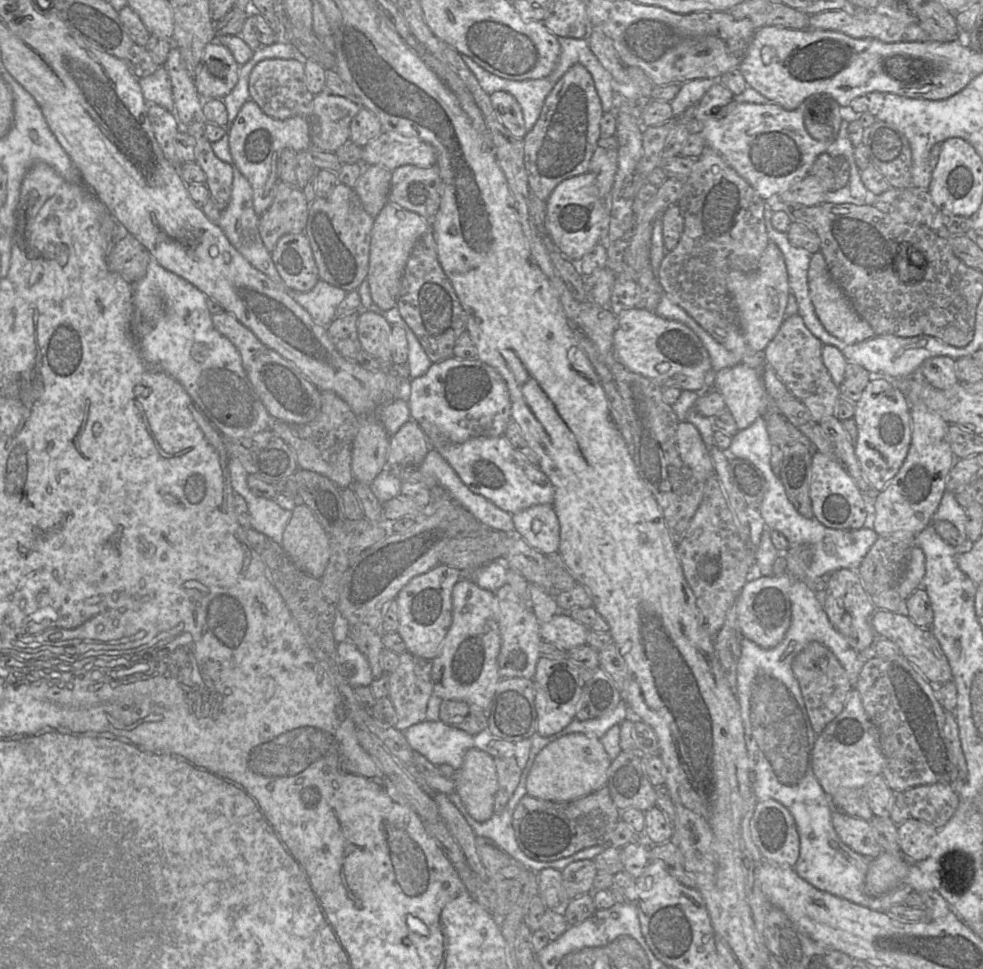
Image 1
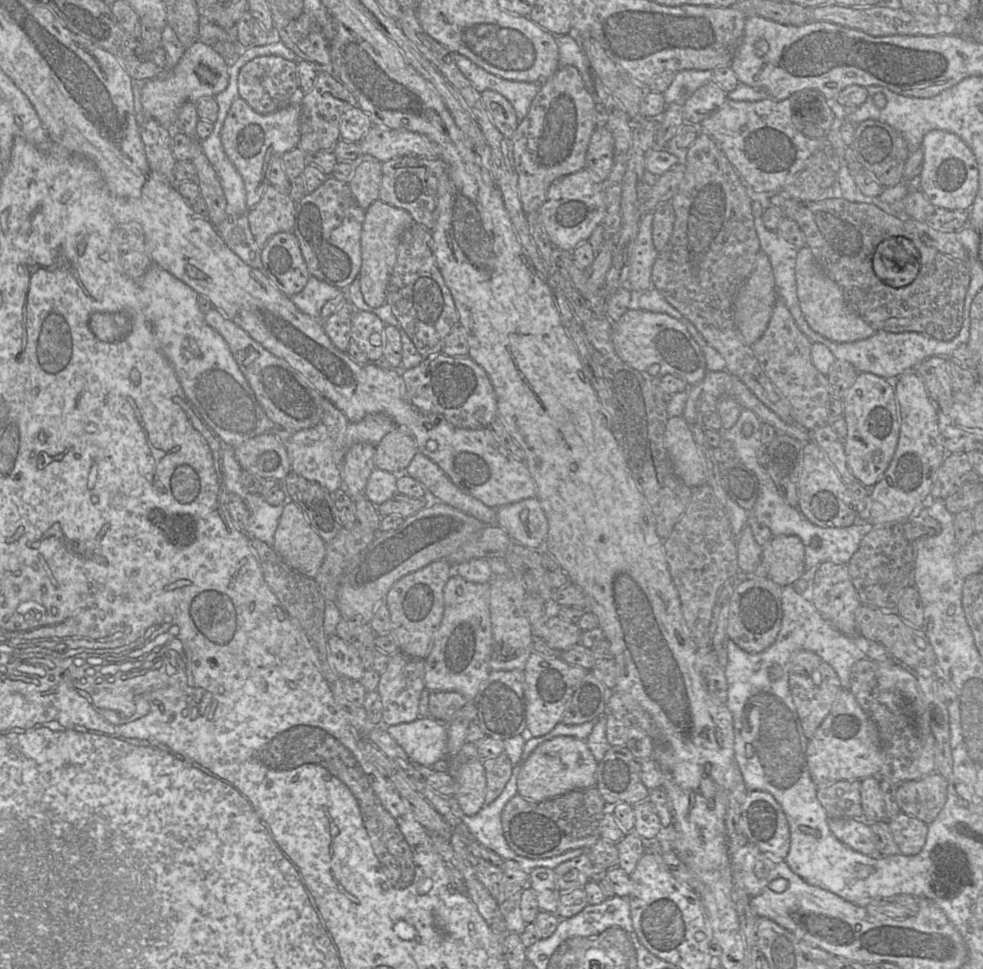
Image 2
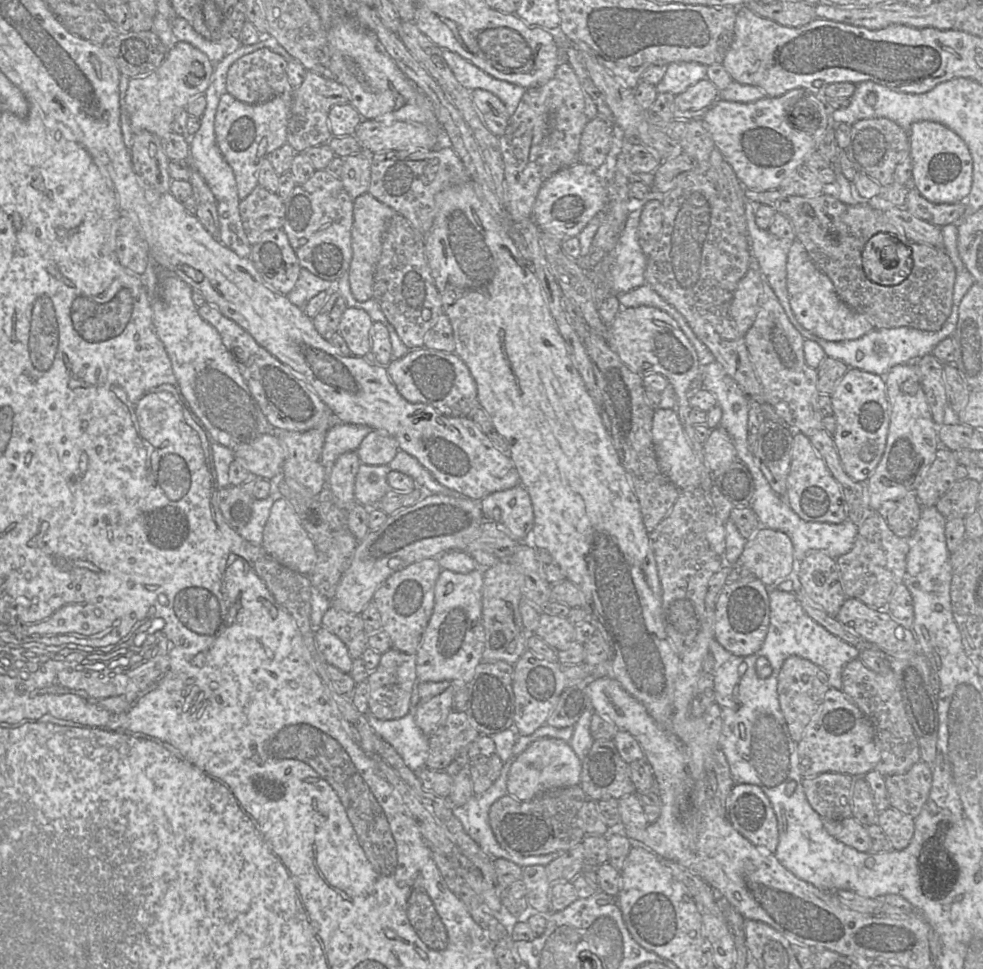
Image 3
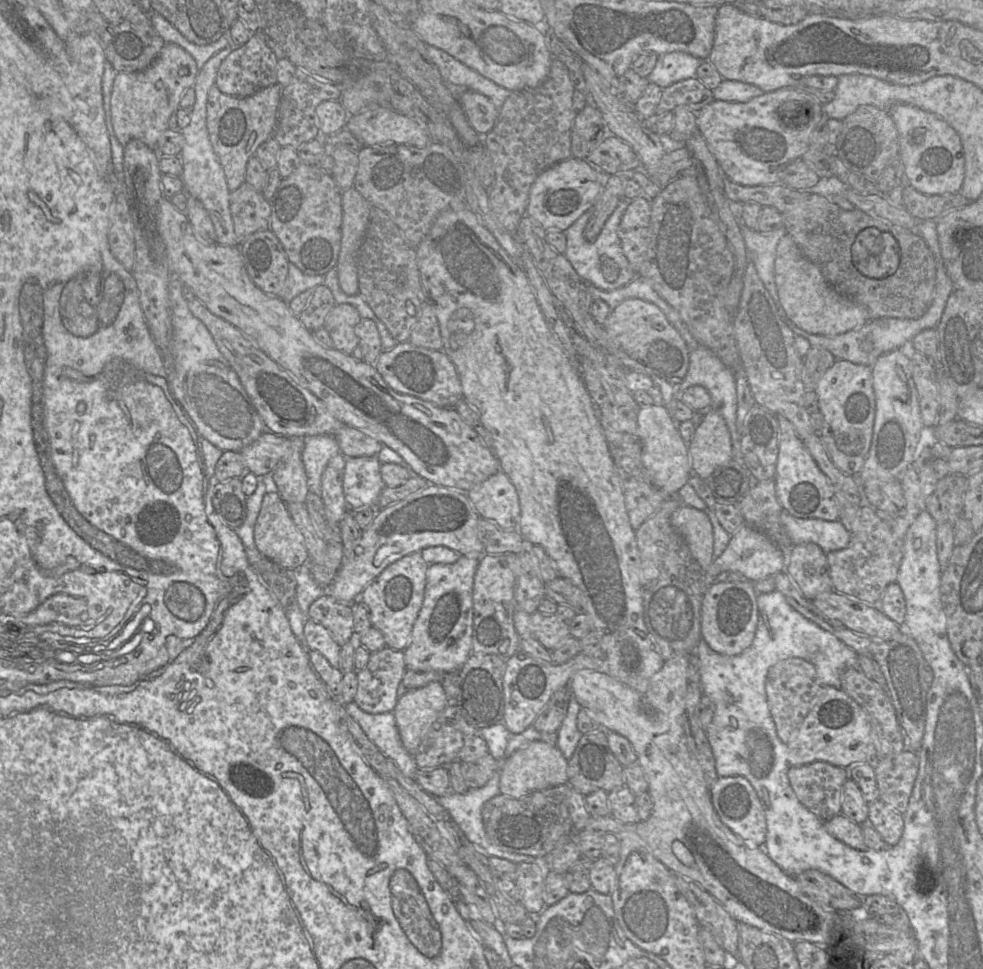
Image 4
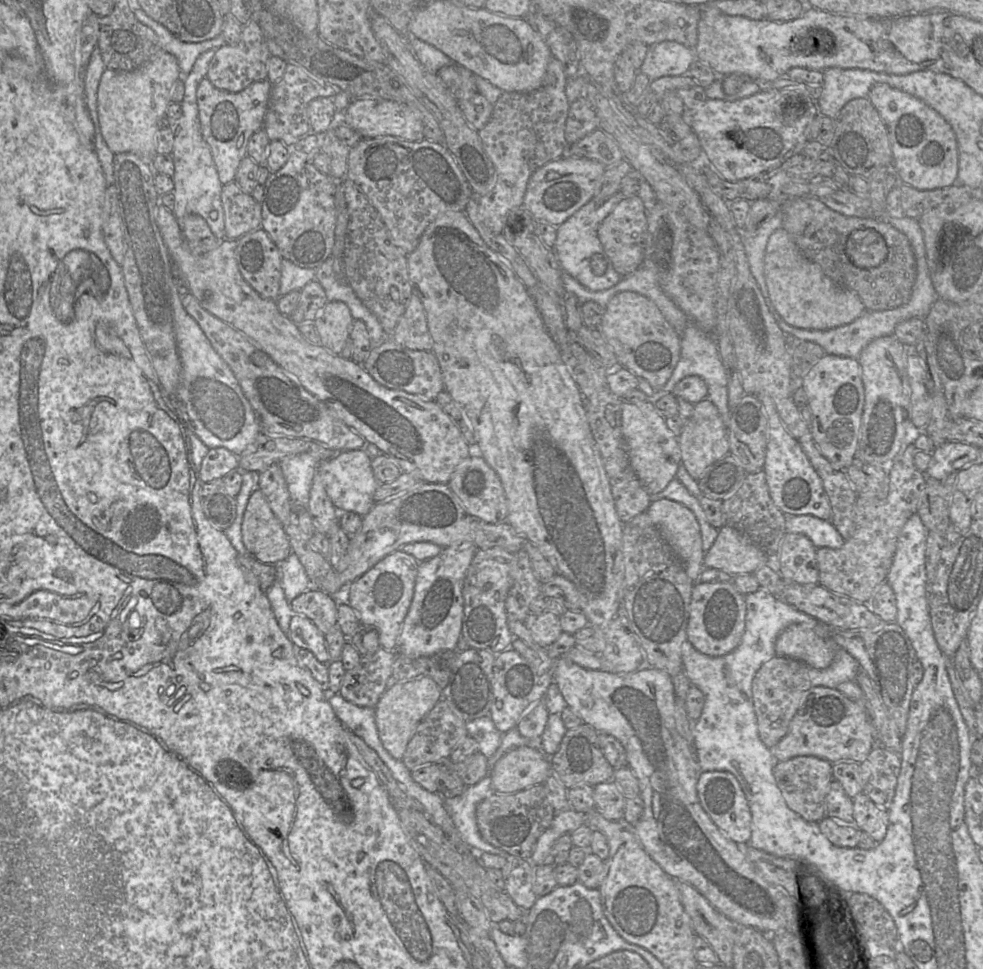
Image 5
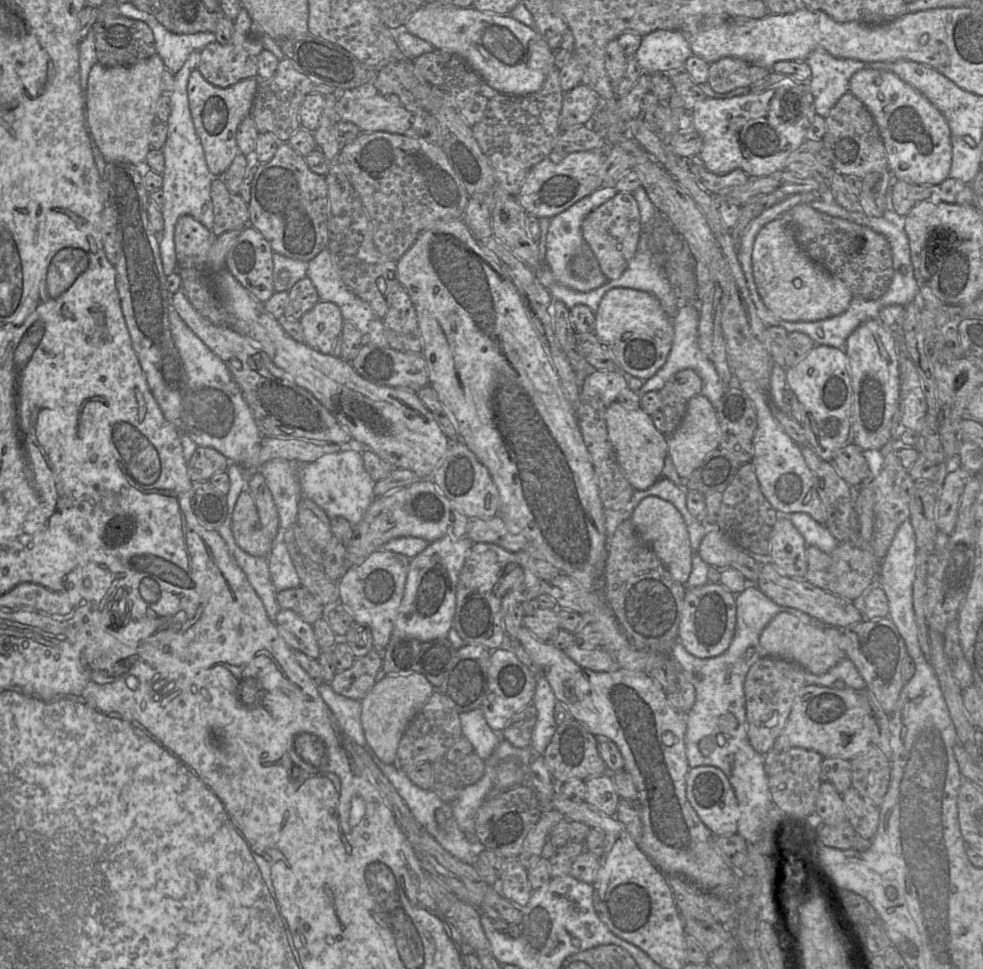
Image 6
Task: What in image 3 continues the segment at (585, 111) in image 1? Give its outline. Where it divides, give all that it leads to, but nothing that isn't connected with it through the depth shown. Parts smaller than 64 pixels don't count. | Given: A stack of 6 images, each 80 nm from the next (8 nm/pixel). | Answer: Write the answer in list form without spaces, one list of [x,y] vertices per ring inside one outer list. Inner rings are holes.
[[[566,61],[559,63],[553,77],[547,82],[526,89],[515,112],[510,115],[505,133],[499,137],[506,182],[503,208],[513,222],[522,222],[532,217],[538,192],[549,177],[565,167],[580,162],[580,139],[588,121],[585,114],[584,91]]]

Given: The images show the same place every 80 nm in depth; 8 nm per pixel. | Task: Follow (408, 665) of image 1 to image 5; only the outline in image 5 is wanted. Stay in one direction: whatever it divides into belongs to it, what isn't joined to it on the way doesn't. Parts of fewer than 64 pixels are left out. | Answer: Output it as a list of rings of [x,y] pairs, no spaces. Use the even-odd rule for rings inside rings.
[[[379,648],[361,657],[359,664],[345,672],[339,695],[360,707],[375,708],[387,689],[397,653]]]

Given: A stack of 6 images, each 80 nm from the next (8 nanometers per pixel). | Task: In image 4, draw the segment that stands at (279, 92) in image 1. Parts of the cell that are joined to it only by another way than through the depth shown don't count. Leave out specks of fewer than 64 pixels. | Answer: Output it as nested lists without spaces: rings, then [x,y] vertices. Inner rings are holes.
[[[259,29],[243,45],[232,50],[222,61],[217,71],[215,85],[223,93],[246,98],[260,90],[277,84],[277,62],[275,53],[266,44],[266,35]]]

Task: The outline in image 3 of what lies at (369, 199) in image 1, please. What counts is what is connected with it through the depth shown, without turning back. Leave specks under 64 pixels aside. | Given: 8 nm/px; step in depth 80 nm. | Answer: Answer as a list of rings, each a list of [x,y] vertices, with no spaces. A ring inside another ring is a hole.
[[[360,150],[357,154],[342,158],[343,169],[340,180],[353,200],[368,192],[372,154],[369,151]]]

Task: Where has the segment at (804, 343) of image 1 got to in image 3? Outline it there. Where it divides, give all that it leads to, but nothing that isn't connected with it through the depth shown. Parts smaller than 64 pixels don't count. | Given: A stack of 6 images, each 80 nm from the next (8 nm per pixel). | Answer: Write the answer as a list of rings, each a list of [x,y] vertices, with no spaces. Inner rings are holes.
[[[764,275],[760,306],[753,324],[744,334],[744,339],[750,360],[762,384],[763,401],[771,405],[777,415],[795,431],[810,436],[814,431],[823,429],[822,415],[815,409],[815,401],[820,393],[817,388],[818,375],[816,369],[810,367],[805,361],[803,348],[805,338],[790,322]]]

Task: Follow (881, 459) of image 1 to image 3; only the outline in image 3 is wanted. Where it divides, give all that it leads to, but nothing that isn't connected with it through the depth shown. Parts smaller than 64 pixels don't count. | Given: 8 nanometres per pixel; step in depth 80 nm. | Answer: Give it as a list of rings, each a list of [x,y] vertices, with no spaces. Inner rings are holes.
[[[850,367],[830,394],[836,429],[832,433],[841,464],[855,481],[865,483],[885,450],[891,407],[883,376]]]

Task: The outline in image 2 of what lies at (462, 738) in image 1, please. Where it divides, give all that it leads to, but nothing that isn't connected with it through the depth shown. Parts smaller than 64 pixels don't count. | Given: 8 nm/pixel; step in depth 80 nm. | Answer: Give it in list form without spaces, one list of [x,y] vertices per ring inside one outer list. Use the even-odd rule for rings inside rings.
[[[419,717],[409,723],[384,727],[414,763],[432,766],[446,756],[446,724],[431,717]]]

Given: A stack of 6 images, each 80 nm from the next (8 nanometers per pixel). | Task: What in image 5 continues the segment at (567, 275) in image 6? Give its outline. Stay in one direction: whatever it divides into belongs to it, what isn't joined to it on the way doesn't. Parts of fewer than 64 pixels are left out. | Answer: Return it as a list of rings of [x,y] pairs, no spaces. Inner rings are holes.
[[[616,193],[604,203],[589,201],[571,215],[564,223],[557,226],[557,237],[553,251],[563,270],[591,291],[607,290],[614,287],[622,276],[616,272],[611,261],[604,253],[597,235],[600,223],[609,215],[615,205],[625,196]]]

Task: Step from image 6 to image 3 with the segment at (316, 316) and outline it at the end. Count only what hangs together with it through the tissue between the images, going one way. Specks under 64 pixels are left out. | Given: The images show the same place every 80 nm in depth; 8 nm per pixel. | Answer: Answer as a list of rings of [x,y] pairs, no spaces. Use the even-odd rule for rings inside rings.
[[[347,307],[343,312],[337,333],[345,340],[352,355],[370,357],[369,331],[373,322],[360,308]]]

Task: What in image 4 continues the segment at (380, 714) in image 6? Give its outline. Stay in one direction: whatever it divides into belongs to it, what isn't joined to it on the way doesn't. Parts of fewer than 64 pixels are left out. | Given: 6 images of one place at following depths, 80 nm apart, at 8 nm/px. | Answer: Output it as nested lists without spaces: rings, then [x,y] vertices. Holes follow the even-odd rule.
[[[437,682],[402,693],[392,711],[401,742],[414,755],[439,714],[448,706],[444,688]]]

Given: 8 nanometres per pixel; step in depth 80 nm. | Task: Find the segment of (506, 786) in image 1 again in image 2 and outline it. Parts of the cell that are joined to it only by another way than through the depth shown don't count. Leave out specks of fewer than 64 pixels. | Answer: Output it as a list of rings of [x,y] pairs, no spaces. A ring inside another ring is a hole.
[[[506,754],[486,758],[482,763],[486,778],[486,805],[492,803],[501,794],[512,776],[514,765]]]

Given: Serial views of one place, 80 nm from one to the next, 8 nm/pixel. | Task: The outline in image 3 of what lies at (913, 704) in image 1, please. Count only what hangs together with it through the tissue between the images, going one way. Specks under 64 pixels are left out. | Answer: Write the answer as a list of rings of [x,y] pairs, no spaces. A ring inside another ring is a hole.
[[[854,659],[844,666],[841,679],[842,692],[862,711],[874,728],[880,752],[879,761],[874,769],[882,776],[888,777],[904,774],[921,761],[919,744],[907,717],[895,674],[892,671],[886,674],[875,673],[859,659]]]

